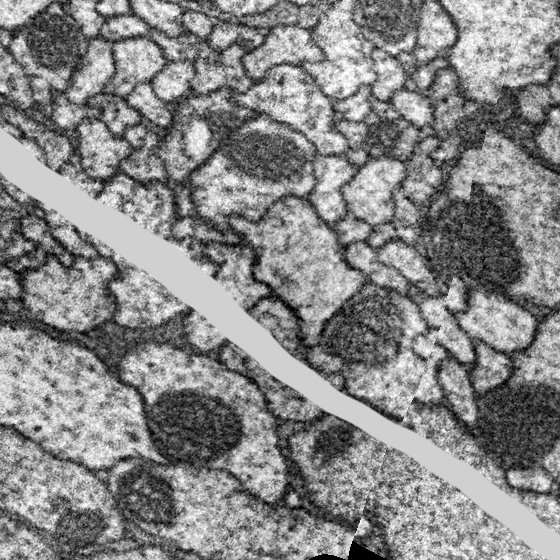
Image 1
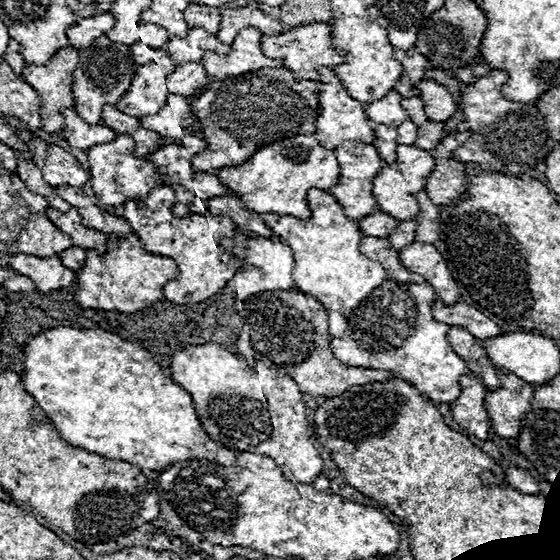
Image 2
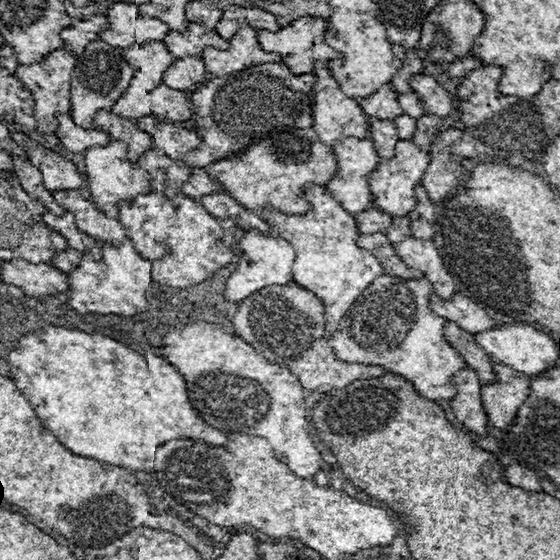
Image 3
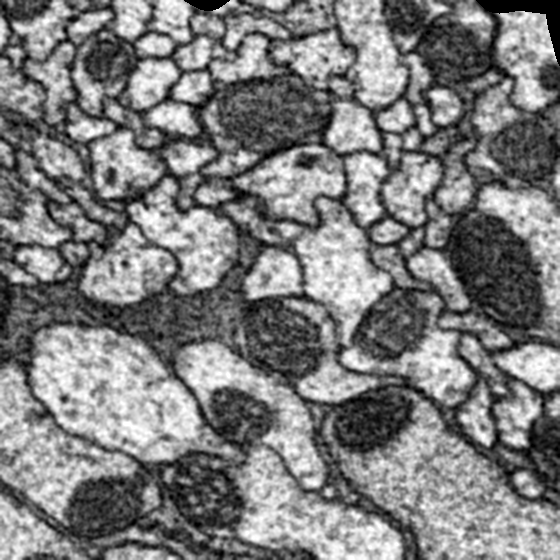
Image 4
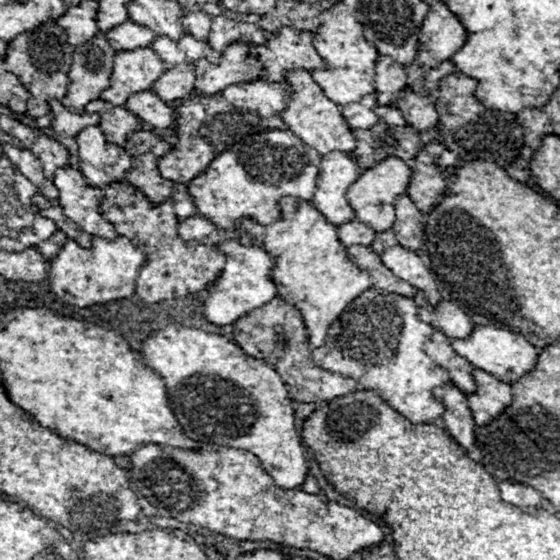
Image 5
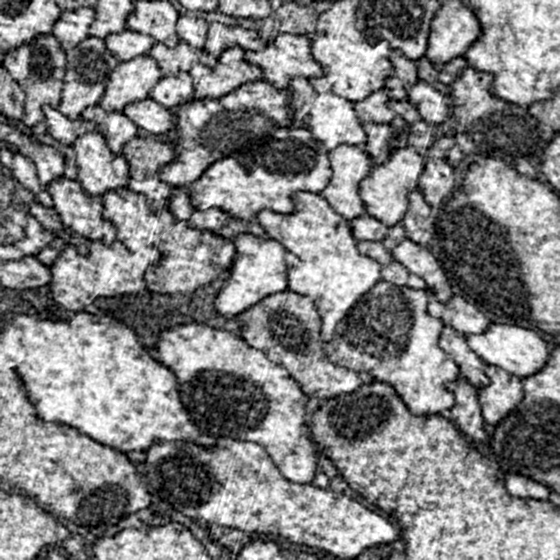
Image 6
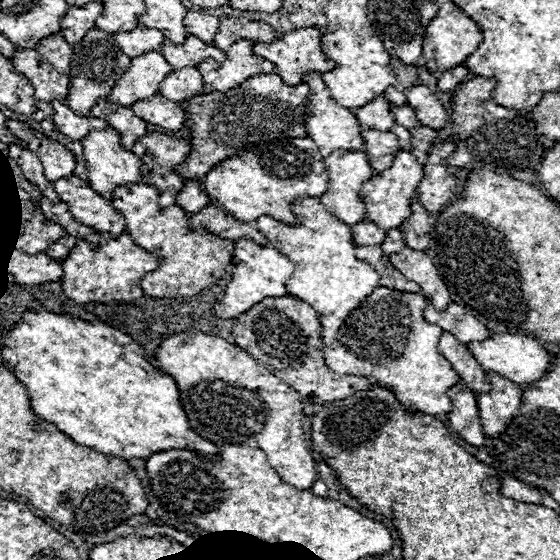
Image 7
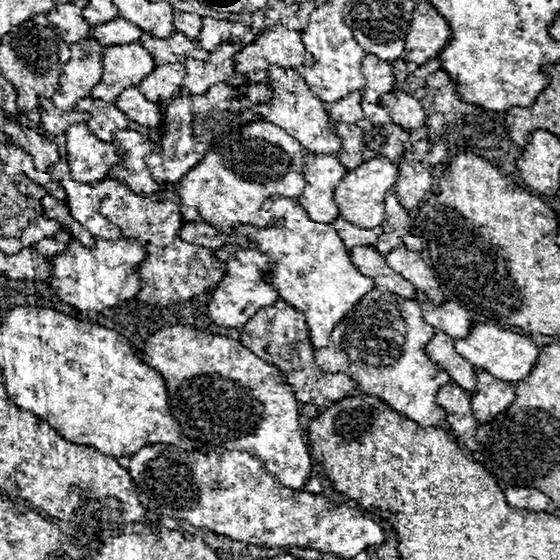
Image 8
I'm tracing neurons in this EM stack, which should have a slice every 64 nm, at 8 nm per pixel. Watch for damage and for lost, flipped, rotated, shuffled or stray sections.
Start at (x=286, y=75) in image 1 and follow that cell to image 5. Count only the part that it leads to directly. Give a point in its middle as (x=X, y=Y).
(x=316, y=120)

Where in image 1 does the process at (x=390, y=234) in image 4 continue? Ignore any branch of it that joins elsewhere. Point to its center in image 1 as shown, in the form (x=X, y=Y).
(x=348, y=230)

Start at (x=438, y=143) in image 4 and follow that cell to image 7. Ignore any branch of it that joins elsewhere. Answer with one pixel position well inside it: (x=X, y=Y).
(x=422, y=138)

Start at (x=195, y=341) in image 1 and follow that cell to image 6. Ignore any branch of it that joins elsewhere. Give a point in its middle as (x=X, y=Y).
(x=259, y=270)

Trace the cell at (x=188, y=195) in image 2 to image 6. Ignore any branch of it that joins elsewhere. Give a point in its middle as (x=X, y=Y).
(x=144, y=180)

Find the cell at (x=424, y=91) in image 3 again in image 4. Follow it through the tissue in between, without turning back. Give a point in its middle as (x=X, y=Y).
(x=447, y=107)

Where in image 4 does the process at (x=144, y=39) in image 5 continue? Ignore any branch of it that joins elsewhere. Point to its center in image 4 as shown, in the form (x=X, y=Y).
(x=152, y=46)

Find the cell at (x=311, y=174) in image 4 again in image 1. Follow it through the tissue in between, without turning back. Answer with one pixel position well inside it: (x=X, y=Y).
(x=261, y=161)

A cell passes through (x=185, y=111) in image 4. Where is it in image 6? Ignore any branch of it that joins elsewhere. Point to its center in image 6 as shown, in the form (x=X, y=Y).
(x=147, y=114)

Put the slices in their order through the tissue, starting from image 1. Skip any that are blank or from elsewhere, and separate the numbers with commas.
1, 8, 5, 6, 7, 3, 2, 4

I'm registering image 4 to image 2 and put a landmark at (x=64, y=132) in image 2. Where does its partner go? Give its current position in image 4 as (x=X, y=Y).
(x=61, y=125)

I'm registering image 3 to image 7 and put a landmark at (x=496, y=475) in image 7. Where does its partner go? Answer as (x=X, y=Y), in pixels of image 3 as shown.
(x=496, y=463)

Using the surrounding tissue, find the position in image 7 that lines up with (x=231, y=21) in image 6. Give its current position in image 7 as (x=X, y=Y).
(x=237, y=15)

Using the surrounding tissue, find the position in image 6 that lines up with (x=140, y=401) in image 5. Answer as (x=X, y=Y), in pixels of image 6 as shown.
(x=146, y=395)

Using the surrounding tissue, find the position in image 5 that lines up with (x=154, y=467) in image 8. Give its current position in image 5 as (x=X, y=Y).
(x=146, y=465)

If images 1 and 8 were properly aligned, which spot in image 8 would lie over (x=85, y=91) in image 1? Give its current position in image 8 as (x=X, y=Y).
(x=69, y=95)

